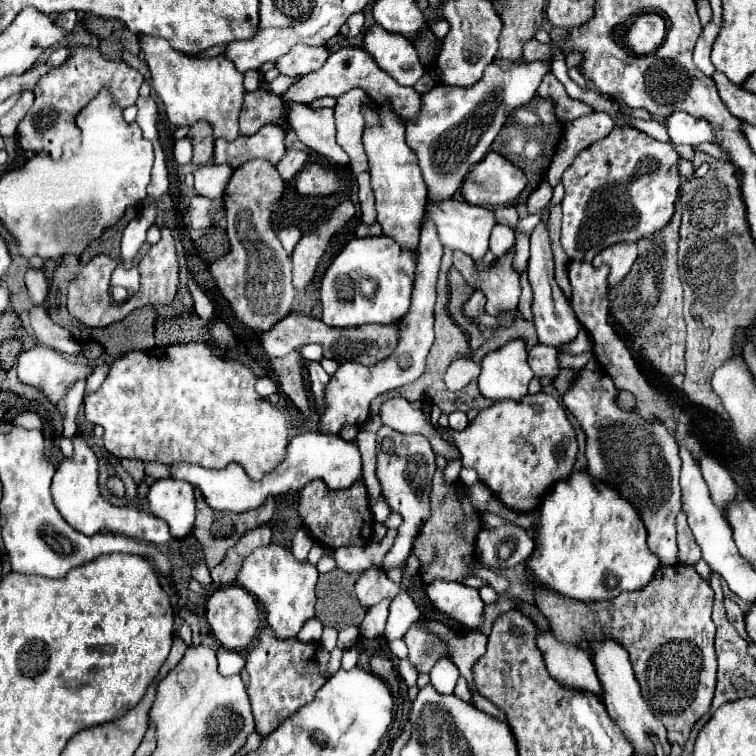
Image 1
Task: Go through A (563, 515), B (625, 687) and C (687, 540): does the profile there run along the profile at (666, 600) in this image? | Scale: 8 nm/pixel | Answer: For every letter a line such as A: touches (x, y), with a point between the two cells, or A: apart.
A: touches (594, 600)
B: touches (636, 681)
C: touches (685, 564)

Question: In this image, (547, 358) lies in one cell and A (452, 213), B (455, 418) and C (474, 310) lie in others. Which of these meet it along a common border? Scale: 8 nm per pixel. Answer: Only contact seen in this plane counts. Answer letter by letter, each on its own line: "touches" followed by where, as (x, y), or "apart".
A: apart
B: apart
C: apart

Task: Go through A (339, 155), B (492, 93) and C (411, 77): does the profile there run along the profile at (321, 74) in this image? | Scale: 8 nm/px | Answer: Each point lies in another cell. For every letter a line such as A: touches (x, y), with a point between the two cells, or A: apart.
A: touches (297, 103)
B: touches (418, 111)
C: touches (383, 68)

